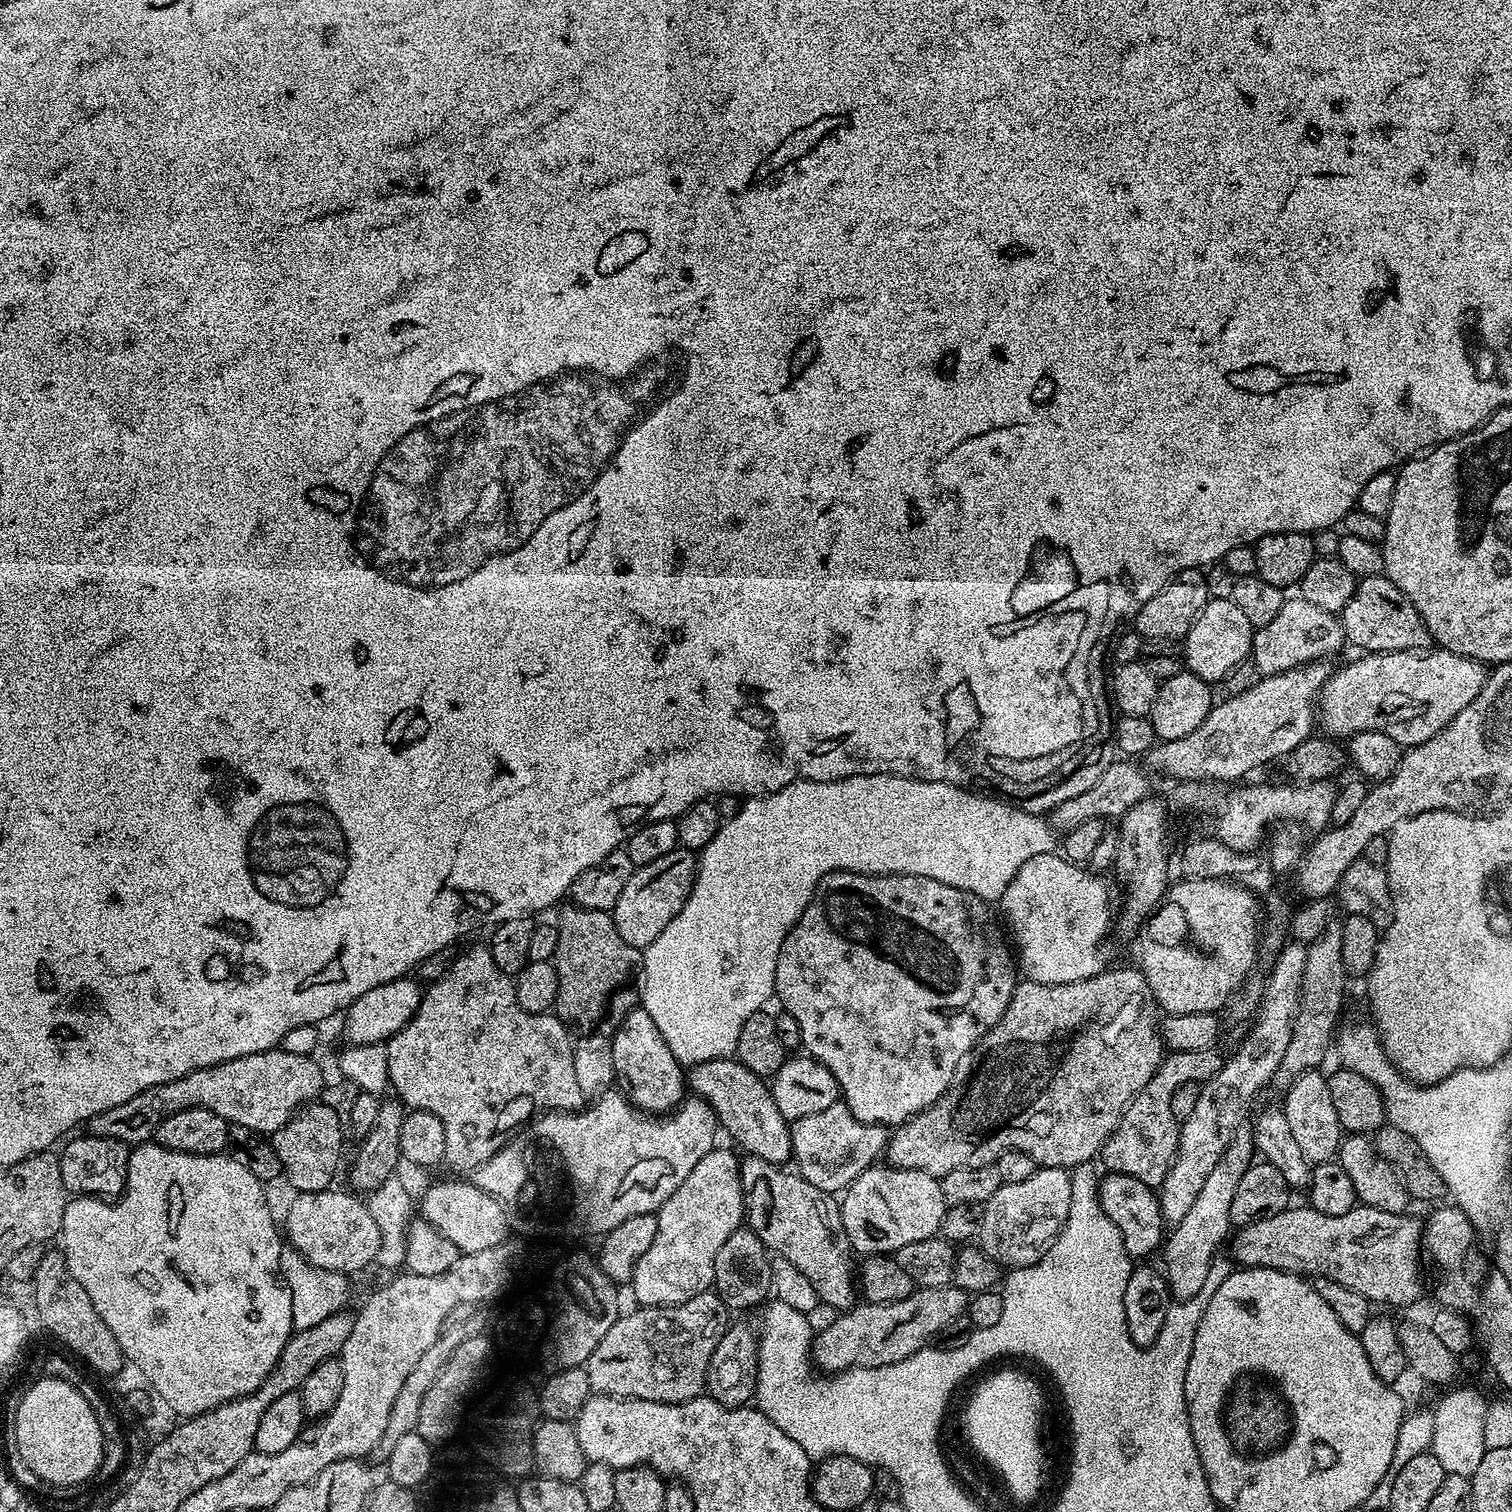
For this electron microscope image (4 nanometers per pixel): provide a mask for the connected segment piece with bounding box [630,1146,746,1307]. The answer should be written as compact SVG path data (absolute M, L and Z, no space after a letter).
M713 1147L655 1213L658 1232L650 1242L650 1250L638 1258L630 1281L637 1305L678 1304L713 1287L714 1258L746 1216L738 1156L728 1148Z

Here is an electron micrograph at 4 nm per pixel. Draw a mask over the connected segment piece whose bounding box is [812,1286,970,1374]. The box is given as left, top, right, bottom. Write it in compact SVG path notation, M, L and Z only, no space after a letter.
M949 1286L947 1288L917 1288L902 1302L893 1304L857 1303L855 1306L841 1311L837 1320L832 1320L824 1329L815 1333L812 1341L812 1363L821 1373L835 1374L844 1372L848 1368L877 1368L894 1362L902 1362L910 1358L918 1350L929 1347L930 1342L943 1328L948 1328L956 1319L965 1315L970 1299L969 1293L961 1288Z

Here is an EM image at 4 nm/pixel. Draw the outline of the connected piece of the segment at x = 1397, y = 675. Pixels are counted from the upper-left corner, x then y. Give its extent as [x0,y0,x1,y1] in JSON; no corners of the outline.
[1318,650,1489,746]

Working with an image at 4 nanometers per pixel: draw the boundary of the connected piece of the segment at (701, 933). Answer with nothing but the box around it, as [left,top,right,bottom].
[642,776,1058,1066]

